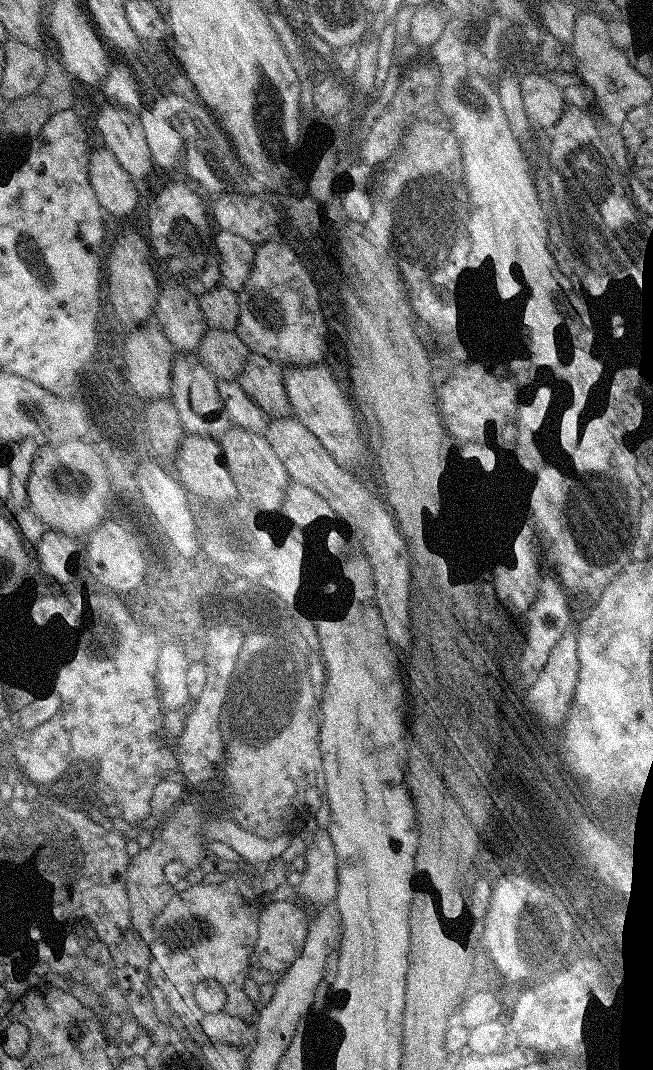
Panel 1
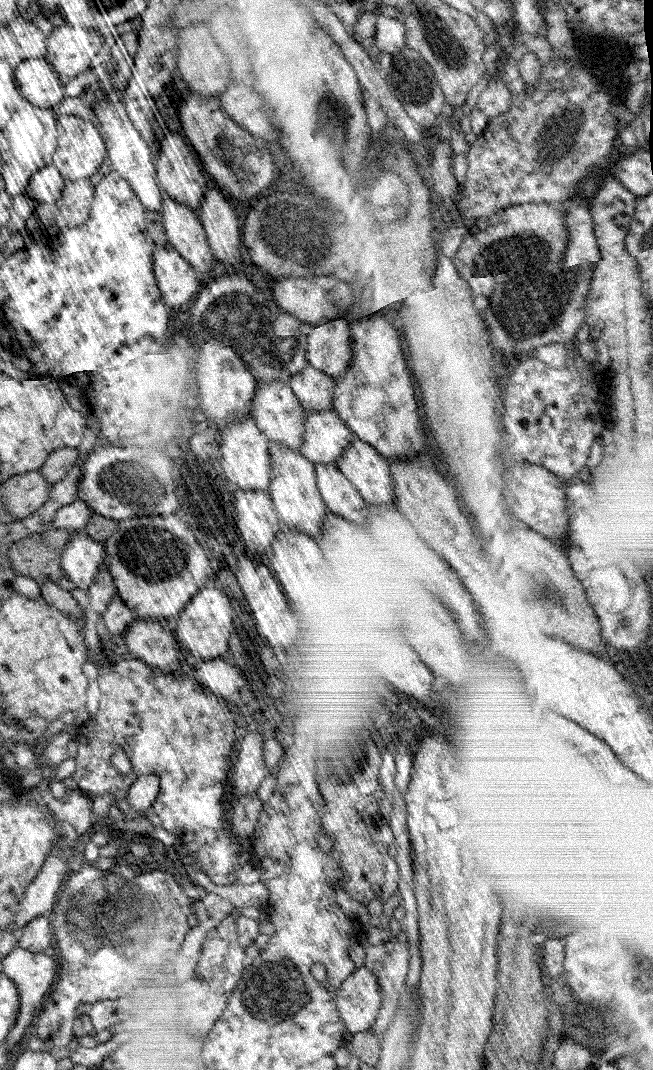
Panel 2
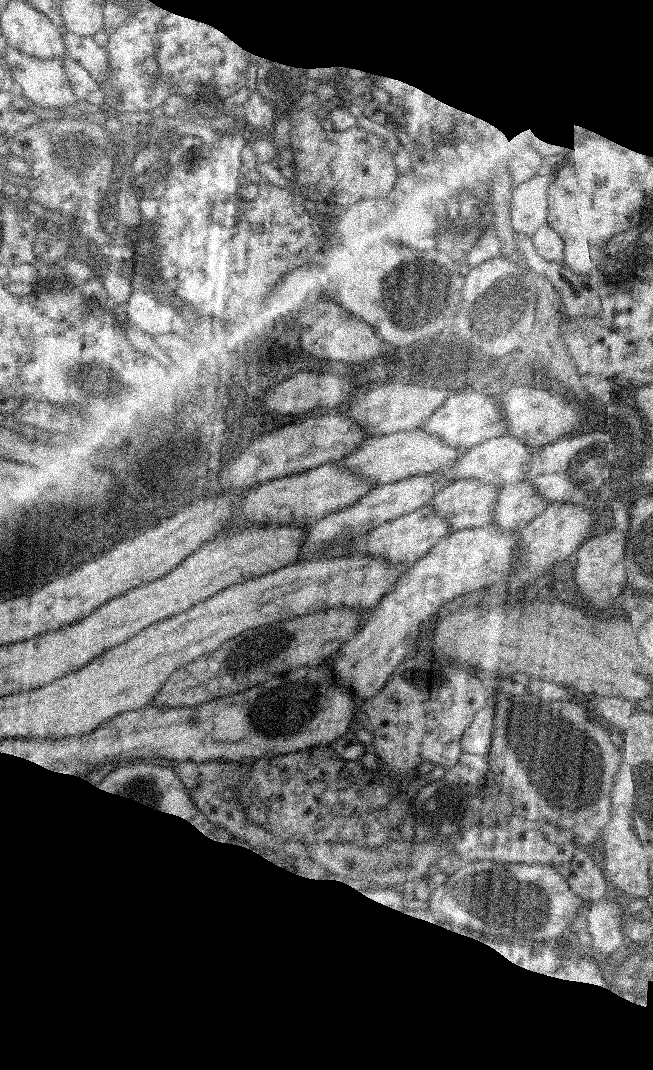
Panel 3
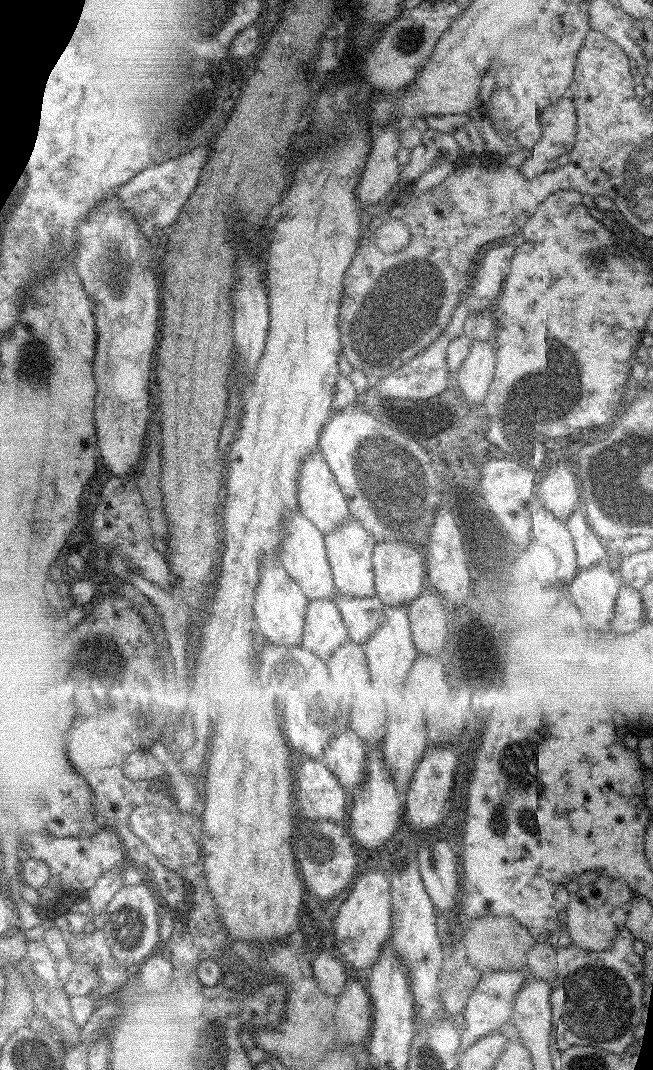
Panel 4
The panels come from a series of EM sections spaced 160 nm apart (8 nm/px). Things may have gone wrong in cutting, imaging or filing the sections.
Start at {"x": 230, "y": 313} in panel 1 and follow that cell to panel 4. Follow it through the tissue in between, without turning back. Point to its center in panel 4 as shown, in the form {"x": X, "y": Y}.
{"x": 368, "y": 718}

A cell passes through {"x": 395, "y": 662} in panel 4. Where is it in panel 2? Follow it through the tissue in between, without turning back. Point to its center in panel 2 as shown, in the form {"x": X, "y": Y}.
{"x": 293, "y": 490}

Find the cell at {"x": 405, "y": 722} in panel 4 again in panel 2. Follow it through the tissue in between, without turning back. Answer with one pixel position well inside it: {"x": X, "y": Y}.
{"x": 275, "y": 409}

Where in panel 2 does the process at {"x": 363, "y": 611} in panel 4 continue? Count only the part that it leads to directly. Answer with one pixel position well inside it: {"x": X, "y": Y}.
{"x": 340, "y": 496}

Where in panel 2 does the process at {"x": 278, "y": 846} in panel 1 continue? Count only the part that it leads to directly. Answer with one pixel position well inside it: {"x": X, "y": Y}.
{"x": 241, "y": 896}

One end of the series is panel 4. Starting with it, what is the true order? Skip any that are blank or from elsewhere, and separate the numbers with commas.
4, 1, 2, 3

